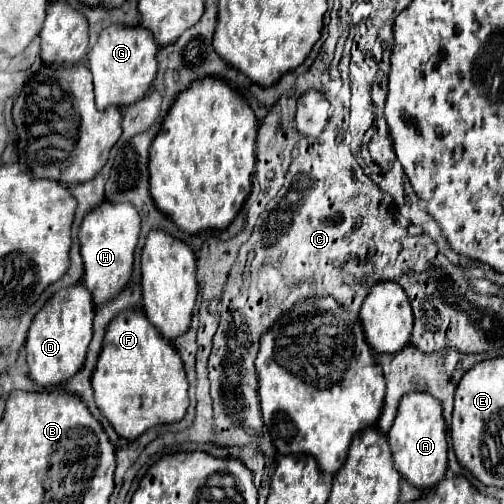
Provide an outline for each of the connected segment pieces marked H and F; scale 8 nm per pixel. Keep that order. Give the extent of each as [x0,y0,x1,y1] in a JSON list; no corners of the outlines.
[[78,201,140,305],[92,311,188,441]]

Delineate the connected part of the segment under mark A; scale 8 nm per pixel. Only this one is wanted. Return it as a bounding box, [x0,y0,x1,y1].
[388,393,448,489]

